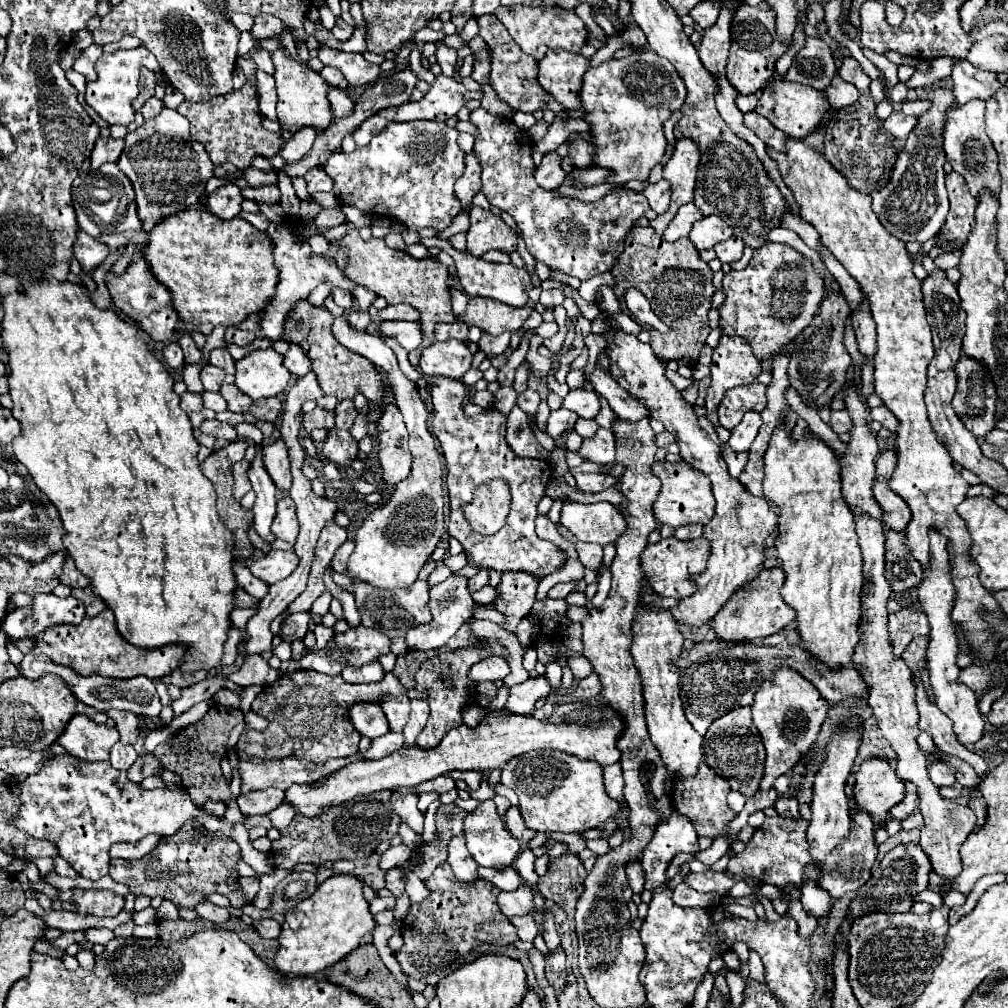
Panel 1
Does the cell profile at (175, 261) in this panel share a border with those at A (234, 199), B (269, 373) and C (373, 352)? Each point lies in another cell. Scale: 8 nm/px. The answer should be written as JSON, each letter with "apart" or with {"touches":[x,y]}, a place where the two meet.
{"A":{"touches":[221,218]},"B":"apart","C":"apart"}

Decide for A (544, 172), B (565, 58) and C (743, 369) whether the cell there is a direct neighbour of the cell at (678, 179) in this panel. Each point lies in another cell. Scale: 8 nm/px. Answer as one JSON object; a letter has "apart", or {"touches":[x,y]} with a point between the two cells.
{"A":"apart","B":"apart","C":"apart"}

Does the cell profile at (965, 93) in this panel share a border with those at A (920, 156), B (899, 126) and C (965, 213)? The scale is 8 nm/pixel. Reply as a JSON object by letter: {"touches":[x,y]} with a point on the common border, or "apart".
{"A":{"touches":[954,94]},"B":"apart","C":"apart"}

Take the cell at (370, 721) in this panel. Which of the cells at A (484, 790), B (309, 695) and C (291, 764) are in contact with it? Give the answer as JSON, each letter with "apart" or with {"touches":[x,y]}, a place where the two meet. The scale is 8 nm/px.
{"A":"apart","B":{"touches":[363,700]},"C":"apart"}

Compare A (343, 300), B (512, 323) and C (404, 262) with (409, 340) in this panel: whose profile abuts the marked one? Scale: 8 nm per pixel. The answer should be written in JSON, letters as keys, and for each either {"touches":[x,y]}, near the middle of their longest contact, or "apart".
{"A":"apart","B":"apart","C":{"touches":[421,337]}}

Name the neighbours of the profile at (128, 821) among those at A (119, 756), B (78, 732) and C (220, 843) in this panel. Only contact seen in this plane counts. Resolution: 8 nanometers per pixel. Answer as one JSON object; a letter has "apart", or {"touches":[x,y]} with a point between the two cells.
{"A":{"touches":[116,768]},"B":{"touches":[86,760]},"C":{"touches":[178,829]}}

